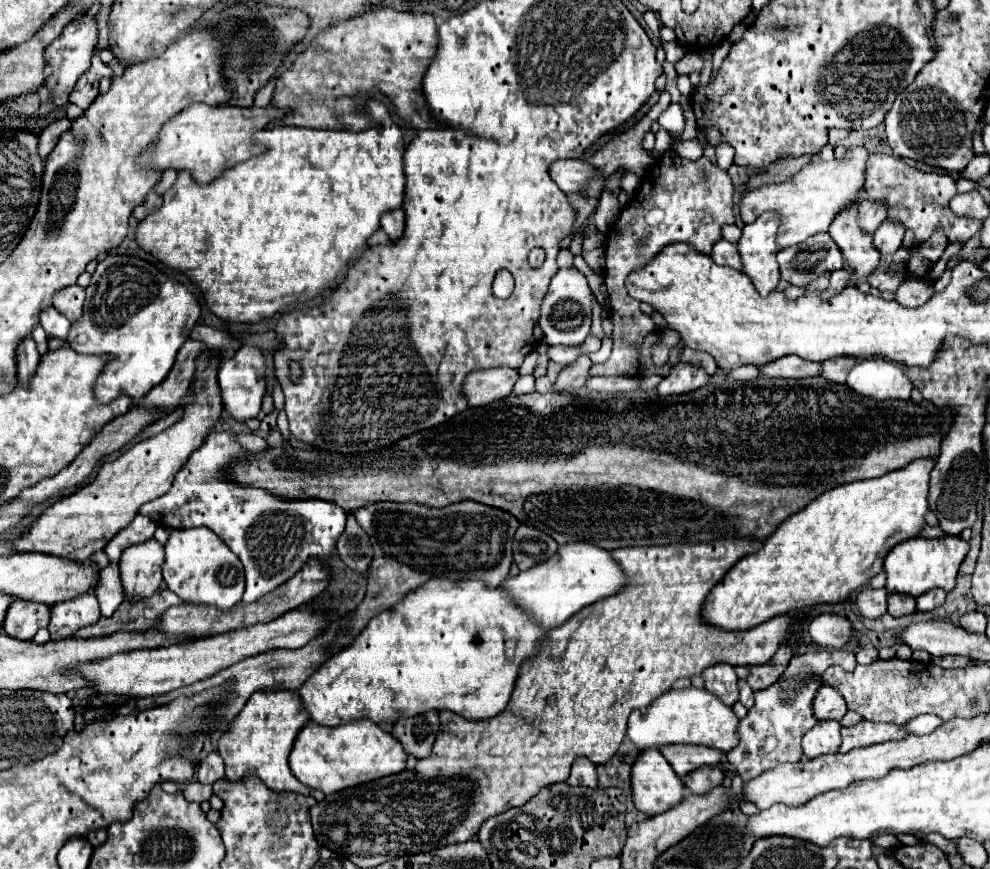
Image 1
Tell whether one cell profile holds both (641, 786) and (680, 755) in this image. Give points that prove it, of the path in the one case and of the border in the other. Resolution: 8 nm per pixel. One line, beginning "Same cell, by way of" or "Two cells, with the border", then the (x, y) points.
Two cells, with the border (658, 749), (662, 756), (670, 763), (674, 772), (682, 779)

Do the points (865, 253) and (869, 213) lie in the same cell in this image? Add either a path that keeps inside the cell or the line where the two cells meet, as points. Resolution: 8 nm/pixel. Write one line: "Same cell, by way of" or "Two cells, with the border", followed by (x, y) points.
Two cells, with the border (858, 200), (859, 210), (857, 219), (860, 228), (862, 228), (864, 232), (873, 235)

